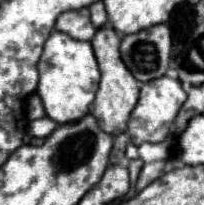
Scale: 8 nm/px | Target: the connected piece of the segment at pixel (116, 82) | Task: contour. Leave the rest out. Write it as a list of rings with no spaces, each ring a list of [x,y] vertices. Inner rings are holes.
[[[105,26],[105,28],[97,30],[95,38],[91,40],[95,58],[99,62],[99,72],[101,72],[101,82],[99,82],[99,90],[97,90],[97,96],[95,96],[93,116],[99,122],[99,128],[103,132],[111,134],[111,136],[123,134],[127,130],[129,114],[131,114],[131,110],[135,108],[135,104],[139,100],[139,82],[125,68],[125,64],[119,56],[119,42],[121,42],[121,36],[111,26]]]

